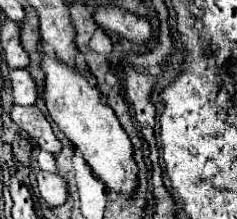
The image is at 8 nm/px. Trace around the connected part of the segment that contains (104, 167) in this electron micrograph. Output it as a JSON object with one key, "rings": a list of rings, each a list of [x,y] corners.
{"rings":[[[43,56],[41,68],[45,72],[45,104],[53,122],[65,132],[71,144],[83,154],[85,162],[97,178],[101,178],[105,190],[113,190],[123,198],[133,198],[137,188],[137,164],[133,160],[133,146],[125,130],[121,128],[115,112],[101,104],[101,94],[97,88],[85,80],[85,76],[61,60],[51,60]]]}

